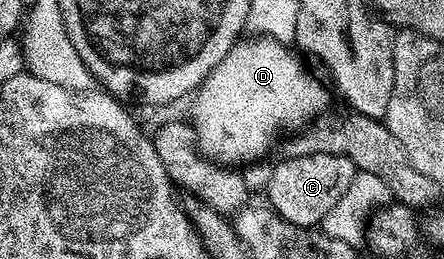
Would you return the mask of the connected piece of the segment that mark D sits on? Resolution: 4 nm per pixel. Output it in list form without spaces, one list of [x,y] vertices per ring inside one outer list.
[[[239,39],[231,50],[211,69],[211,81],[204,81],[204,87],[194,90],[195,113],[203,121],[228,121],[230,131],[237,135],[250,159],[256,159],[266,151],[267,147],[279,137],[279,129],[286,125],[308,124],[309,113],[314,109],[323,109],[327,105],[327,93],[310,77],[303,73],[299,61],[290,53],[286,44],[270,39],[255,39],[245,41]]]

